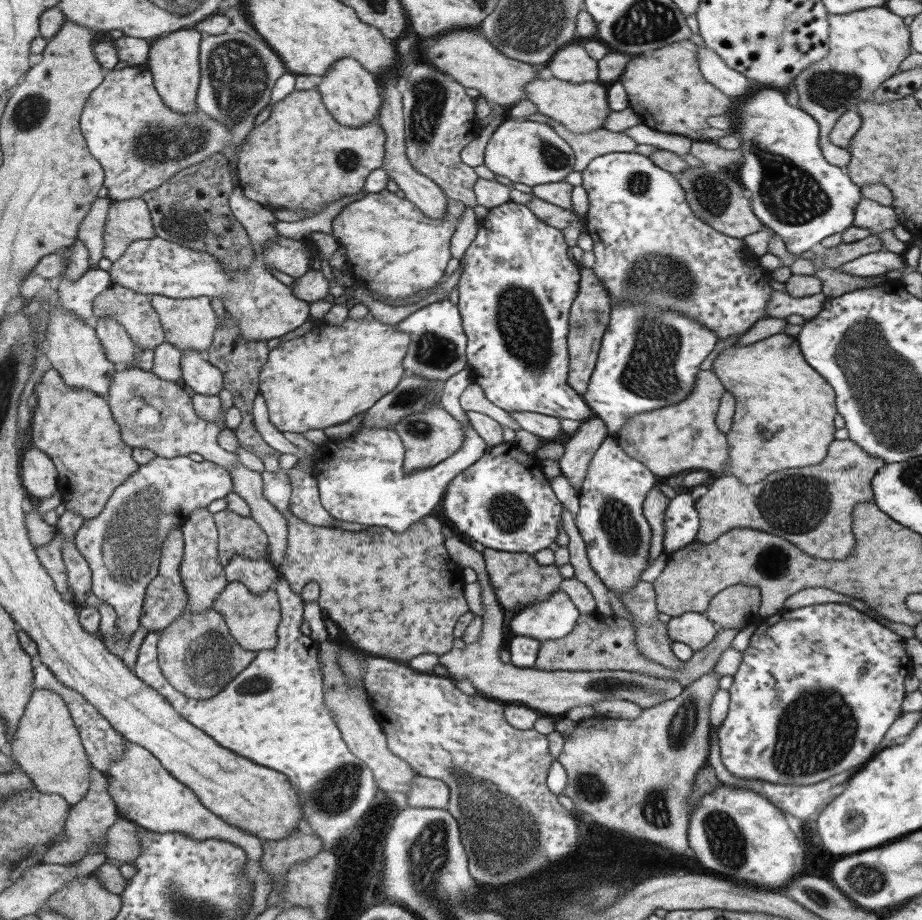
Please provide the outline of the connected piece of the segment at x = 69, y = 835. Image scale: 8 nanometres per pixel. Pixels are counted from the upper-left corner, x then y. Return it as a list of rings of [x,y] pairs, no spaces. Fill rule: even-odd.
[[[90,766],[90,787],[87,794],[68,812],[64,822],[61,838],[52,843],[48,851],[42,856],[39,864],[76,863],[88,854],[93,839],[102,838],[106,830],[120,817],[111,796],[107,792],[106,778],[103,772]]]

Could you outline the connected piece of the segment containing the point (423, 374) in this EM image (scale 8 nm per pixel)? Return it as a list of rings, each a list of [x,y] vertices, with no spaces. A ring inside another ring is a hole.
[[[448,298],[428,304],[394,324],[399,332],[409,336],[409,344],[402,360],[405,372],[425,380],[446,380],[463,369],[466,363],[466,336],[458,308]]]

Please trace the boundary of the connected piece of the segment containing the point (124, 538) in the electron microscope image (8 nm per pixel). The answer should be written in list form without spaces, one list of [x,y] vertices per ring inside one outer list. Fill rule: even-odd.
[[[155,456],[153,460],[146,462],[145,464],[138,465],[137,470],[133,472],[123,484],[119,484],[117,488],[113,489],[113,494],[109,495],[109,498],[106,500],[104,507],[101,509],[101,512],[94,516],[92,519],[85,519],[81,526],[77,529],[73,536],[75,543],[75,548],[81,554],[81,557],[87,562],[88,567],[91,571],[91,586],[90,591],[96,596],[99,600],[106,602],[113,608],[117,616],[116,622],[116,633],[118,634],[118,639],[122,641],[127,641],[132,632],[140,625],[139,615],[141,614],[142,600],[144,597],[145,587],[148,585],[148,582],[157,574],[158,571],[158,561],[160,556],[160,544],[166,539],[168,532],[174,528],[174,526],[180,526],[180,524],[190,515],[190,512],[193,512],[196,508],[207,507],[209,502],[212,500],[217,500],[217,498],[223,498],[229,492],[232,491],[232,481],[229,476],[229,473],[221,468],[217,464],[213,464],[209,461],[194,462],[190,460],[187,456],[177,456],[176,458],[160,458]]]

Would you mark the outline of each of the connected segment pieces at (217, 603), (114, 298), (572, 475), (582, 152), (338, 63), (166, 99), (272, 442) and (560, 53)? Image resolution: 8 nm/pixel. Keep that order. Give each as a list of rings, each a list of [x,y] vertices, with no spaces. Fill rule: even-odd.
[[[227,581],[211,607],[223,617],[230,635],[242,649],[255,653],[269,650],[276,644],[276,628],[281,620],[281,613],[278,596],[273,588],[261,594],[253,594],[244,584]]]
[[[112,282],[93,299],[93,318],[111,317],[116,320],[130,336],[137,349],[151,349],[164,342],[164,332],[156,312],[150,305],[150,295],[133,292]]]
[[[591,416],[587,420],[581,422],[579,428],[571,435],[570,440],[563,446],[563,455],[559,457],[557,464],[559,464],[560,474],[563,475],[569,485],[579,491],[588,467],[588,462],[591,461],[593,454],[597,451],[597,448],[601,445],[601,442],[605,440],[607,435],[607,428],[605,424],[599,420],[596,416]]]
[[[545,117],[547,125],[556,132],[570,147],[574,154],[573,170],[581,172],[595,156],[610,152],[631,152],[636,142],[625,136],[624,131],[611,132],[596,128],[588,133],[574,133],[556,120]]]
[[[345,57],[335,60],[329,72],[321,76],[321,83],[316,84],[316,90],[327,112],[339,123],[345,126],[358,127],[371,122],[375,113],[379,112],[382,101],[380,85],[376,78],[365,71],[356,60]]]
[[[188,27],[159,36],[148,50],[146,64],[152,75],[152,84],[161,100],[171,110],[187,115],[196,110],[196,90],[200,82],[198,46],[201,34]]]
[[[256,394],[251,403],[251,410],[253,416],[253,423],[256,432],[260,435],[260,438],[265,442],[273,451],[281,455],[297,455],[298,450],[288,442],[281,432],[269,422],[267,416],[267,408],[265,406],[263,396]]]
[[[577,40],[562,43],[561,48],[551,55],[546,68],[561,82],[579,84],[598,80],[596,60],[587,56]]]

